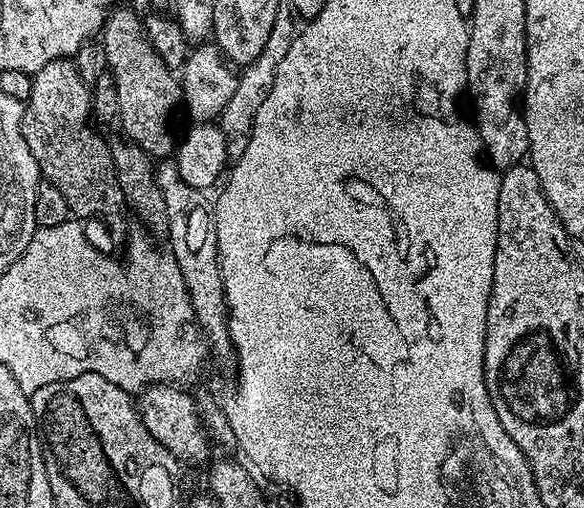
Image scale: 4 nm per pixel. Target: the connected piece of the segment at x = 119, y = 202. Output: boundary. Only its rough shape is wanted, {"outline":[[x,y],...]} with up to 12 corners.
{"outline":[[69,58],[32,73],[21,133],[78,221],[124,241],[125,195]]}

